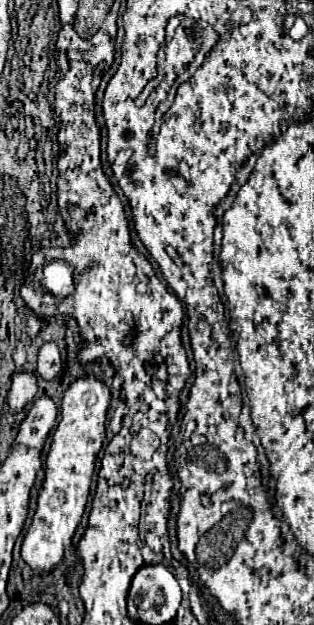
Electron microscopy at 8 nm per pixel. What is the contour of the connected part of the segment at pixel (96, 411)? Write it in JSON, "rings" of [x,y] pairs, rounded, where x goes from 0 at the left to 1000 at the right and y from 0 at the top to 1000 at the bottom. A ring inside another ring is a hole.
{"rings":[[[303,603],[245,606],[201,632],[194,674],[169,693],[169,706],[150,725],[143,766],[118,795],[118,814],[67,869],[67,894],[105,910],[111,920],[143,920],[175,910],[175,904],[201,894],[207,875],[226,869],[226,859],[258,834],[283,798],[303,734],[334,702],[334,667],[347,642],[347,622]]]}

